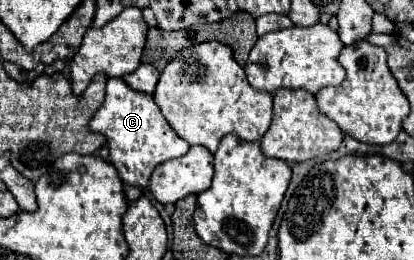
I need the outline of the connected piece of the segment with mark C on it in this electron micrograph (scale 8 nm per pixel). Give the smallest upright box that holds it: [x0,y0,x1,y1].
[89,79,189,189]

